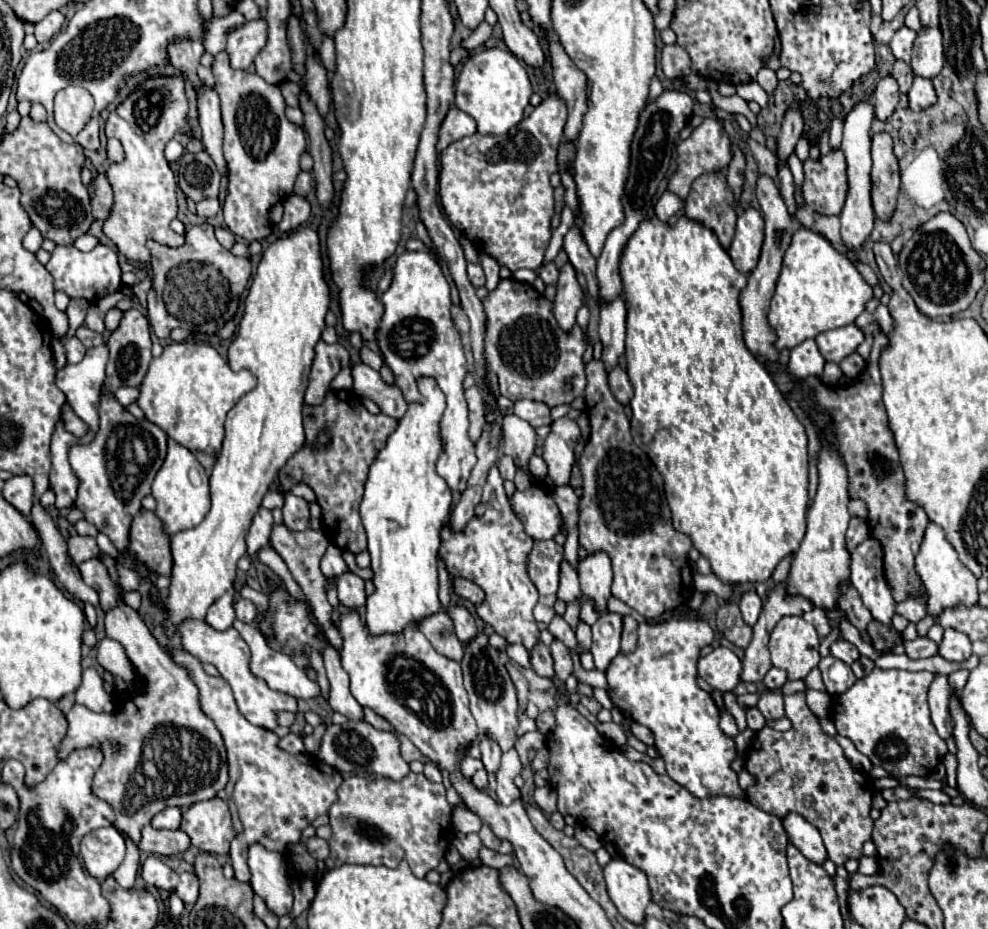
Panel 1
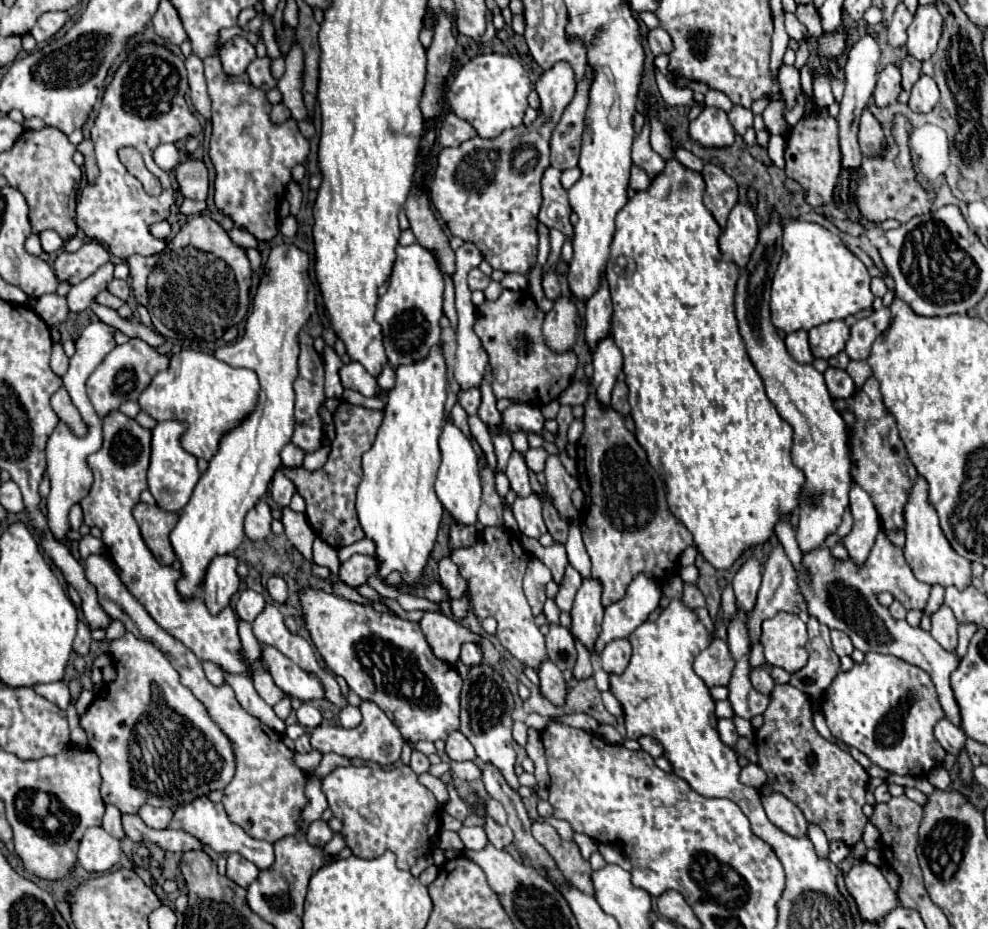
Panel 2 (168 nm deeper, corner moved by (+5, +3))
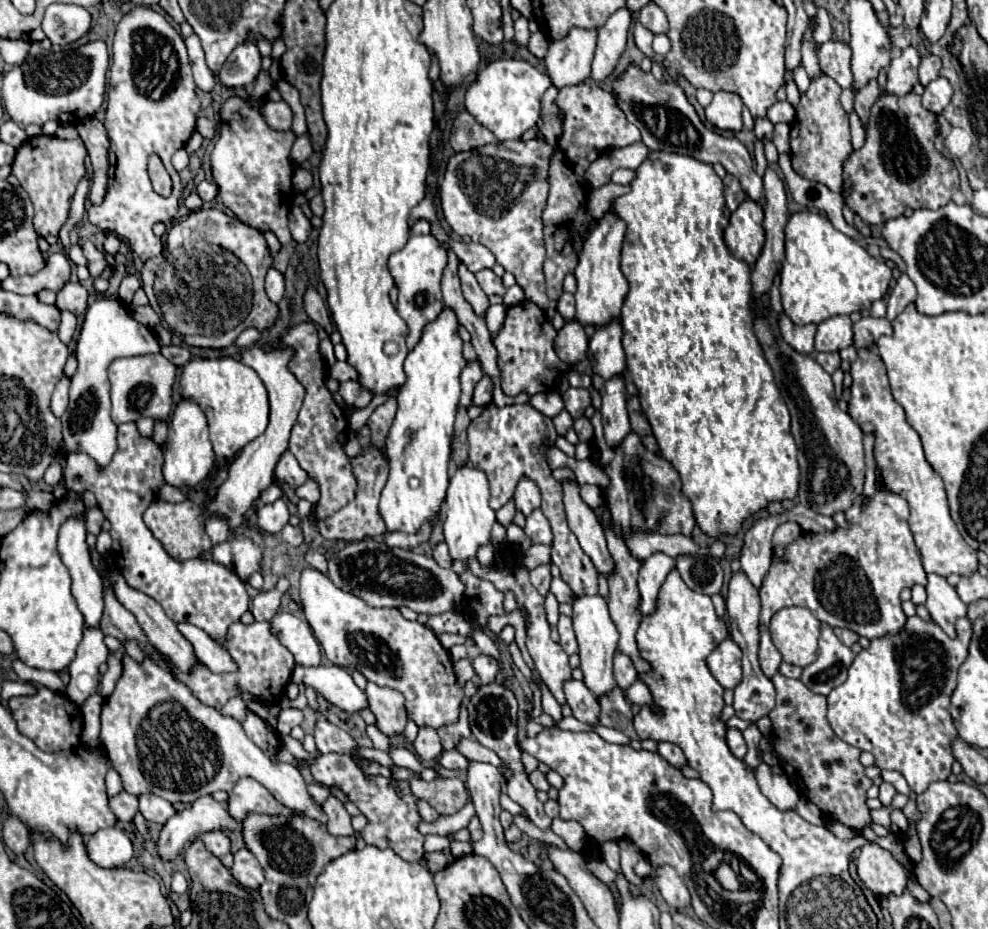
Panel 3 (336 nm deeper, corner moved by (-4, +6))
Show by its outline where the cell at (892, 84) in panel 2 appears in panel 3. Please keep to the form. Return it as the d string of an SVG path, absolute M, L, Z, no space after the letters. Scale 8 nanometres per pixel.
M909 46L901 50L887 68L887 84L885 92L893 96L905 96L913 90L917 80L917 66L919 66L919 52L917 48Z

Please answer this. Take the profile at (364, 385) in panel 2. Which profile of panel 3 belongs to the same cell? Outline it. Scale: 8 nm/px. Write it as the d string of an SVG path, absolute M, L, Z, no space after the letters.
M335 362L331 368L331 378L339 380L339 382L357 380L357 370L349 362Z

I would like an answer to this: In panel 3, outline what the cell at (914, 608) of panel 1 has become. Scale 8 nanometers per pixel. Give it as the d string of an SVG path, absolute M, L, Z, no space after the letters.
M877 490L867 508L863 508L861 498L857 498L855 504L845 512L845 516L851 528L847 530L837 528L831 534L803 532L793 544L787 546L785 560L775 560L771 564L767 580L759 590L763 626L768 626L771 616L781 608L803 606L803 608L809 608L819 622L829 624L831 628L849 628L869 640L891 636L901 632L901 628L905 628L907 616L901 610L899 592L903 588L913 588L915 584L921 584L921 586L927 584L927 574L921 566L921 554L913 542L913 536L907 524L907 518L909 518L907 502L893 492Z

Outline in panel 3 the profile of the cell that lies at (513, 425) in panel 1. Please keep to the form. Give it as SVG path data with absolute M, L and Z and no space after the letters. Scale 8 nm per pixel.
M525 476L519 480L513 498L515 498L517 510L521 510L525 516L529 516L535 508L541 506L541 492L539 492L537 484Z

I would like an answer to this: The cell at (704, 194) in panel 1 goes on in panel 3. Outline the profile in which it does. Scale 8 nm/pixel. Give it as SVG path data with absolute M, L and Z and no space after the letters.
M727 174L723 178L723 184L725 184L725 202L727 202L727 208L729 208L729 212L735 212L737 206L747 198L747 194L741 188L739 180L735 176L731 176L731 174Z

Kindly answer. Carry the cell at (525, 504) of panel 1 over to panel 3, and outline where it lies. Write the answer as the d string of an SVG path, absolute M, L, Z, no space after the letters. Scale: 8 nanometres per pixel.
M539 508L533 510L531 516L527 516L527 524L523 530L535 544L551 544L551 540L553 540L549 520L545 518L545 514Z

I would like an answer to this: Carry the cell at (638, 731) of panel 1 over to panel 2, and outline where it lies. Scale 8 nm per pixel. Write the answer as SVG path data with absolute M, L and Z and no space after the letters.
M640 737L640 739L638 739L638 743L640 743L640 745L642 745L642 749L644 749L644 751L648 751L654 759L664 755L664 747L662 747L656 739L652 739L652 737Z

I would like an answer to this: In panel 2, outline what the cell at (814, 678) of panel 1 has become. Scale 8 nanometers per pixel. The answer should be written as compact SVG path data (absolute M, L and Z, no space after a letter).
M776 543L770 549L768 559L764 563L764 577L762 577L762 587L758 591L758 601L748 617L752 643L760 639L762 621L774 617L780 609L790 609L790 613L798 613L798 615L802 613L796 569L786 557L782 545Z

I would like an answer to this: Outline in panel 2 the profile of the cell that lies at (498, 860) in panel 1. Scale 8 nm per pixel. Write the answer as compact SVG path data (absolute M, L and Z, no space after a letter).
M462 827L458 831L458 835L460 835L462 843L466 845L466 849L480 851L484 847L484 843L488 843L488 837L486 837L482 827Z

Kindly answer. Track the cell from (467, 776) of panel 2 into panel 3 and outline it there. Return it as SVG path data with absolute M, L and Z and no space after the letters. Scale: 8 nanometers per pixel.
M445 750L439 758L439 764L445 766L445 768L451 768L451 770L465 770L469 768L469 760L465 756L461 756L459 752L455 750Z

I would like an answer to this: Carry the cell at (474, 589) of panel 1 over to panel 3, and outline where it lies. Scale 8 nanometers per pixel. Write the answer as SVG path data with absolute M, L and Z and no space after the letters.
M441 542L433 548L433 558L441 568L451 568L451 564L453 564L453 558L449 556L449 548L445 542Z

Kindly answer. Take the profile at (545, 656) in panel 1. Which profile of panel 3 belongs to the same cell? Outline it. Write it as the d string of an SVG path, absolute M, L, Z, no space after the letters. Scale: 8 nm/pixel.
M567 680L565 682L565 698L567 704L573 710L573 716L581 722L587 724L597 724L599 722L599 702L597 696L593 696L593 692L589 692L589 688L579 682L579 680Z

